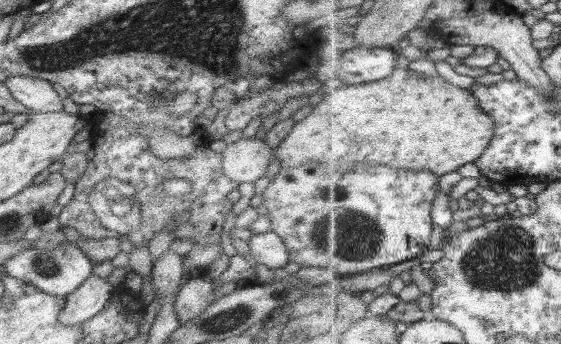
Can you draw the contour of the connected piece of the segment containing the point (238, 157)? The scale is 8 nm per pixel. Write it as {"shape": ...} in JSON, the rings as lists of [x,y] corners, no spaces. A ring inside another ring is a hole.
{"shape":[[[263,135],[242,137],[228,144],[221,152],[223,156],[224,176],[232,182],[255,183],[267,175],[267,168],[274,157],[273,148]]]}

